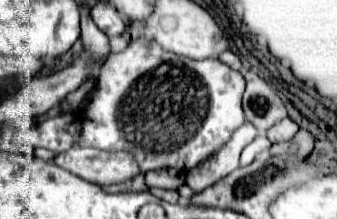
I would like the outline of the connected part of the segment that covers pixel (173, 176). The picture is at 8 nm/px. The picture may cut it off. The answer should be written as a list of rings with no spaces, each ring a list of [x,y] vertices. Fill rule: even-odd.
[[[154,170],[146,172],[146,186],[158,186],[158,188],[178,188],[184,184],[184,174],[178,170]]]

